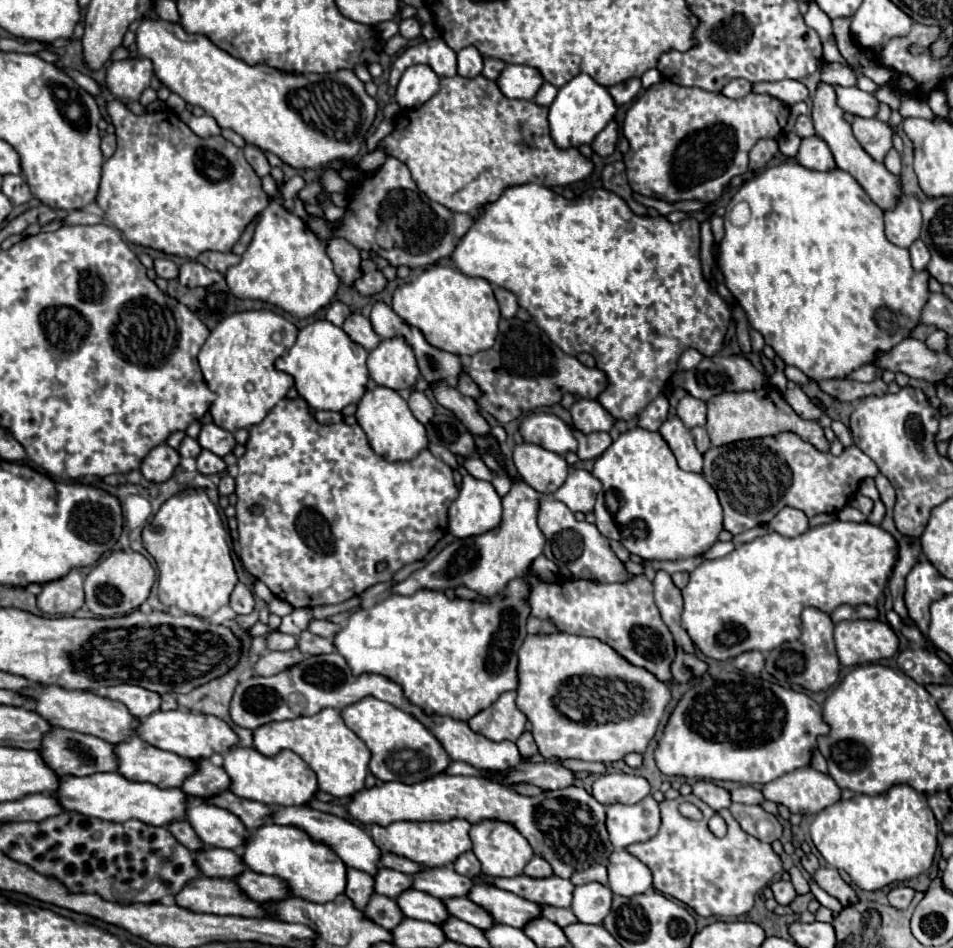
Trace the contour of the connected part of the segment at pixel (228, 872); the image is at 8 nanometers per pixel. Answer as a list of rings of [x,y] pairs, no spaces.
[[[205,847],[203,851],[195,851],[195,863],[199,863],[199,871],[203,871],[205,877],[221,879],[231,879],[245,869],[241,857],[235,851],[219,847]]]

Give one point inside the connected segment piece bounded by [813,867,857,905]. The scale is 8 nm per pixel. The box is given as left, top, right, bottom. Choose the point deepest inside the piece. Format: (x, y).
(827, 878)

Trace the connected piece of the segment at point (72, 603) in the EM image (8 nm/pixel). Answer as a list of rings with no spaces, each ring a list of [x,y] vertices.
[[[77,569],[69,571],[65,577],[57,581],[49,581],[41,587],[41,593],[37,595],[37,607],[47,615],[73,615],[77,609],[83,607],[83,577]]]

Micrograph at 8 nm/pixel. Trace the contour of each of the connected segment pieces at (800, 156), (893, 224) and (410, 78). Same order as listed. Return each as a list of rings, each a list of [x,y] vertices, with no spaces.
[[[819,135],[801,139],[801,147],[795,157],[807,169],[815,169],[815,171],[835,169],[835,159],[831,155],[831,149],[827,147],[827,143],[823,143],[823,139]]]
[[[903,195],[897,209],[885,213],[887,239],[899,247],[911,247],[921,233],[921,203],[913,195]]]
[[[413,65],[407,67],[403,73],[399,85],[397,85],[397,95],[395,101],[399,103],[401,109],[415,109],[421,107],[431,95],[439,91],[439,77],[431,67],[427,65]]]

